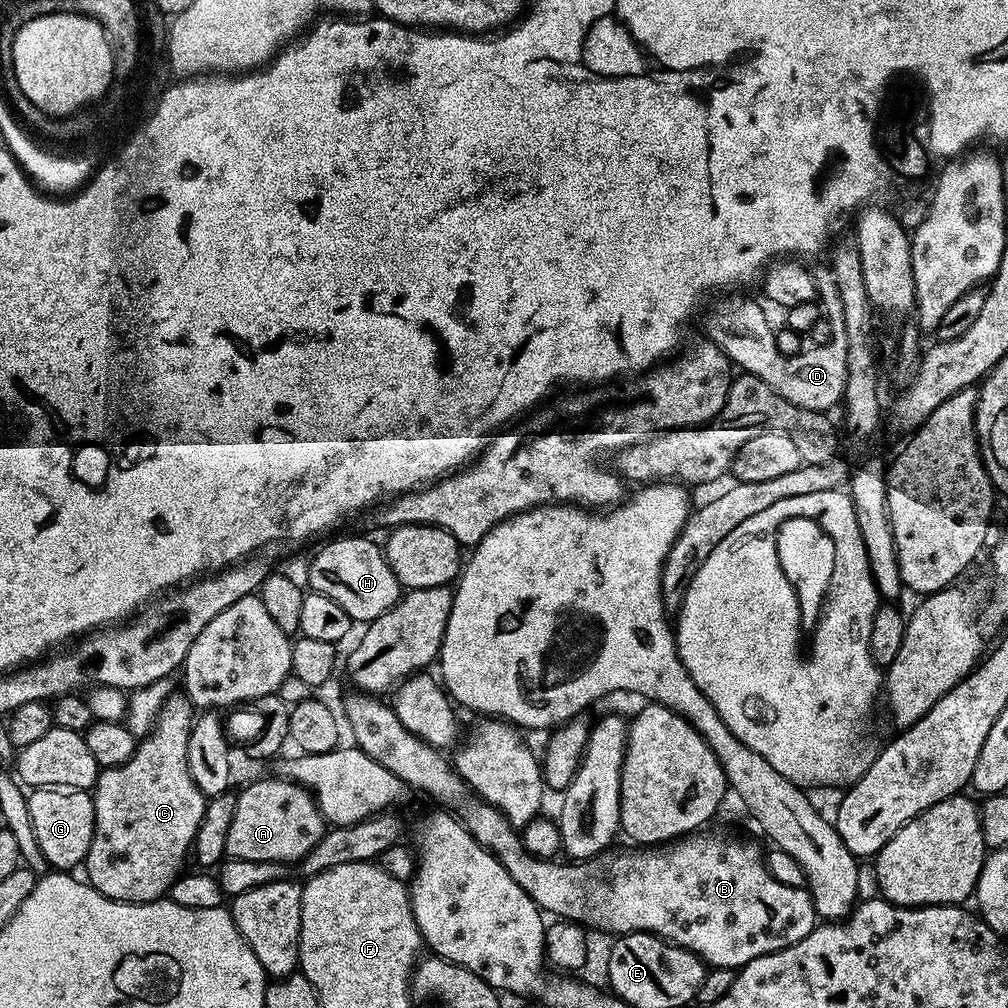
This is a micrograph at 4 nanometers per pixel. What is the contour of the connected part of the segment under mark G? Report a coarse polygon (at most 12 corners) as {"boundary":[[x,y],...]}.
{"boundary":[[84,790],[27,793],[45,860],[76,870],[96,825]]}

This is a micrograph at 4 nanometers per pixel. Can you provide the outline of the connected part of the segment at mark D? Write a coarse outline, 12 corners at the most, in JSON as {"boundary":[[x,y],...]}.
{"boundary":[[725,297],[707,339],[737,369],[794,406],[837,407],[848,382],[849,331],[778,350],[750,298]]}

